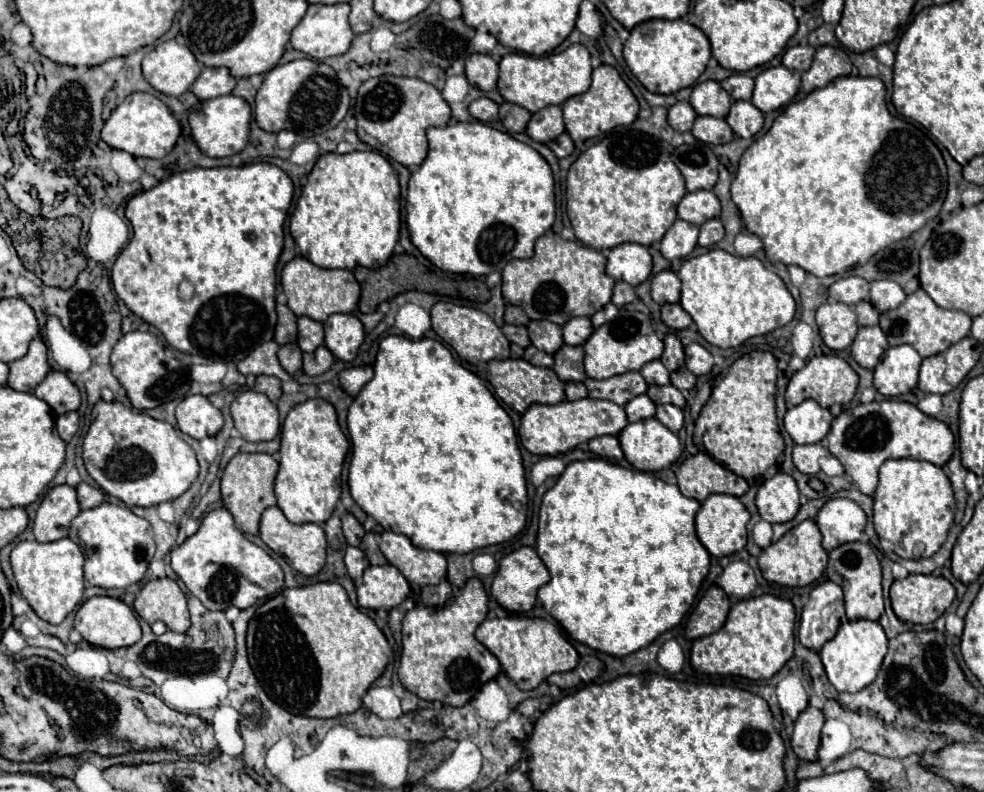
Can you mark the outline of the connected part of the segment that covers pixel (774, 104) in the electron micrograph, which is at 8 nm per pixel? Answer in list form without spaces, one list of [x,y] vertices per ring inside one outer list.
[[[777,66],[777,68],[767,68],[755,78],[755,90],[753,90],[753,104],[761,112],[773,112],[781,106],[787,106],[793,96],[797,94],[801,84],[801,72],[795,72]]]

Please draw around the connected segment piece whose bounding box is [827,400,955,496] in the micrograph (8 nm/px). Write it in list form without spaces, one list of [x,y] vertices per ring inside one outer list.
[[[881,400],[843,410],[831,424],[827,434],[827,448],[843,464],[851,486],[871,496],[877,488],[879,466],[885,460],[913,458],[943,466],[953,454],[955,438],[947,424],[923,414],[917,406],[903,400]]]

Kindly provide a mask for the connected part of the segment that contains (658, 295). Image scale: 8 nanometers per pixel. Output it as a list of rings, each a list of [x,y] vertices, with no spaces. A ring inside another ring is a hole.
[[[663,270],[651,278],[651,298],[657,304],[663,306],[663,304],[679,302],[679,292],[681,292],[681,284],[675,272]]]

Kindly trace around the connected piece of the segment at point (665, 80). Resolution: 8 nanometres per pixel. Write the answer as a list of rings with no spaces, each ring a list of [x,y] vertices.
[[[647,20],[631,30],[625,42],[623,56],[637,80],[655,94],[673,94],[689,88],[705,72],[711,58],[711,44],[707,36],[685,20]]]

